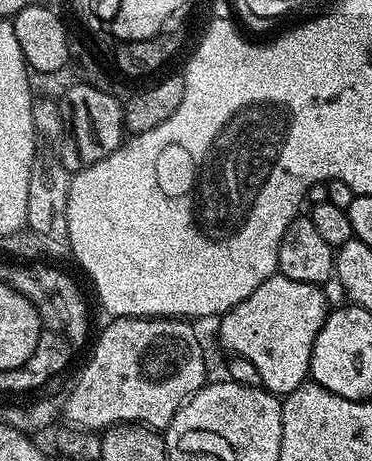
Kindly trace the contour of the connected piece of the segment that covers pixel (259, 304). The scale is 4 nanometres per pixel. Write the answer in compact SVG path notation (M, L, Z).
M278 273L271 275L218 320L220 345L232 356L253 361L266 390L280 397L293 393L293 389L308 382L313 341L317 341L317 333L329 314L323 291L326 290L317 283L293 281Z

